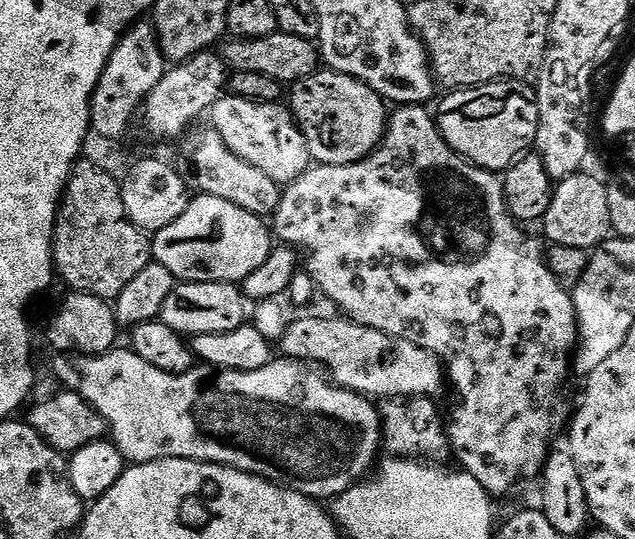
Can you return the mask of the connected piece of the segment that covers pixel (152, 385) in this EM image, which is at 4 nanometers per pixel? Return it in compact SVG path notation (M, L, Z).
M117 347L111 353L103 353L100 357L80 357L72 360L67 356L60 355L55 359L57 360L57 375L68 384L65 386L71 392L78 393L90 407L96 409L110 430L111 440L120 448L120 454L128 463L145 465L151 461L165 461L166 459L205 461L215 465L225 465L243 473L253 473L259 477L265 477L268 481L274 482L275 485L287 485L289 489L305 493L307 497L335 499L338 494L345 493L357 481L367 478L373 472L374 466L381 456L379 453L382 453L382 426L379 408L365 394L341 389L339 385L329 380L323 368L306 361L274 359L266 367L258 367L258 371L246 371L245 373L239 373L233 369L216 372L208 367L193 367L187 373L167 373L164 370L159 370L158 367L151 366L128 347L125 349Z

